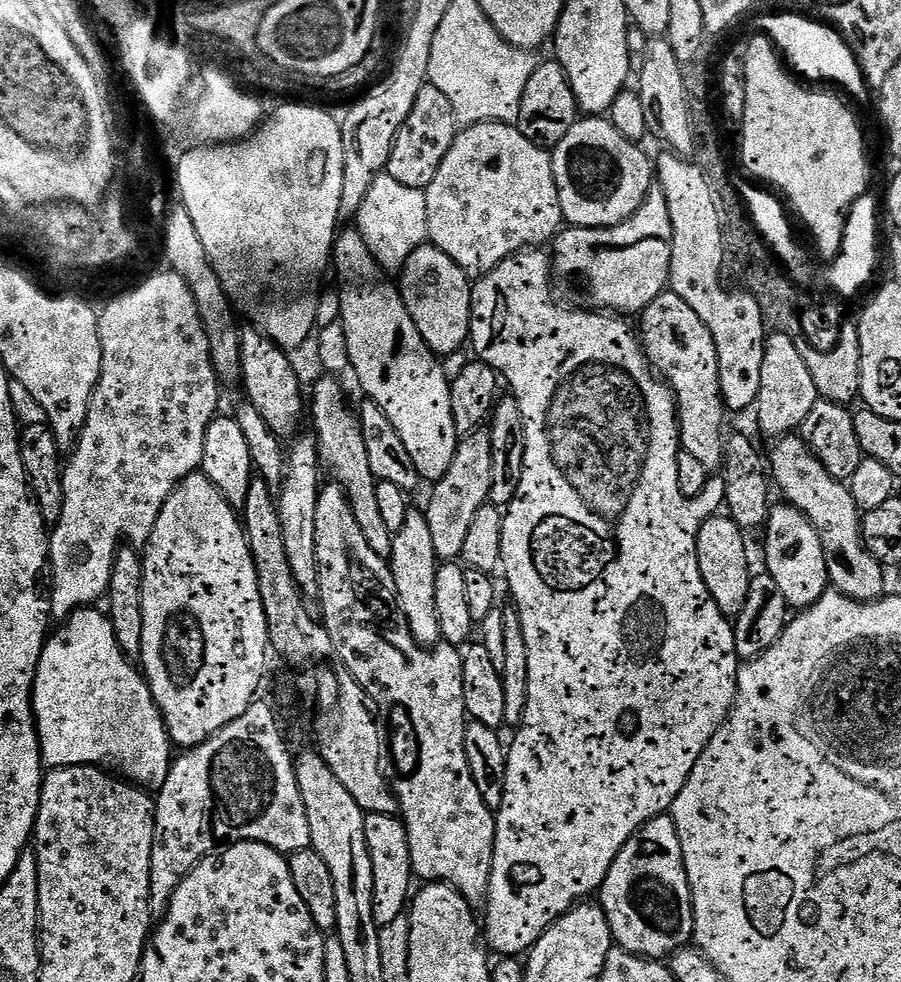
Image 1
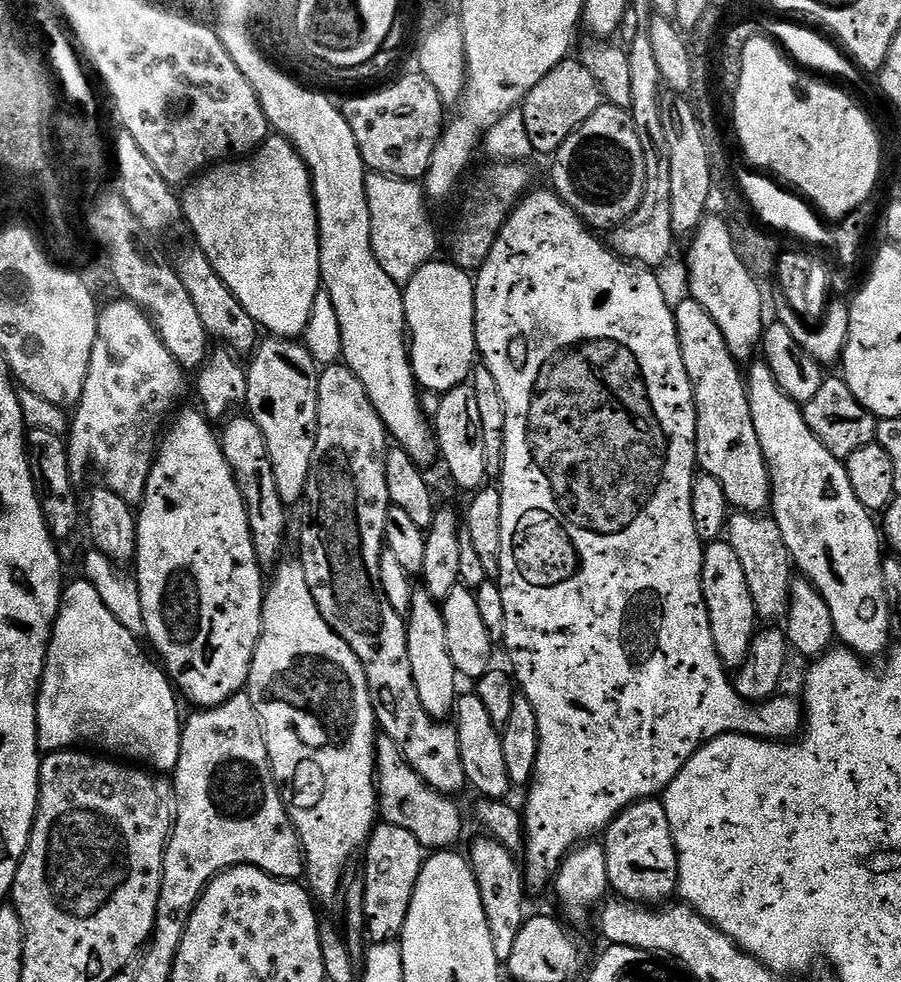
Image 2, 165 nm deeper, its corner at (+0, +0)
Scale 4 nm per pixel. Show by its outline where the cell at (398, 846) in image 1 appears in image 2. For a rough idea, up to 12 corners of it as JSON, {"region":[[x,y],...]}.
{"region":[[380,822],[363,856],[364,930],[374,944],[406,926],[426,849]]}

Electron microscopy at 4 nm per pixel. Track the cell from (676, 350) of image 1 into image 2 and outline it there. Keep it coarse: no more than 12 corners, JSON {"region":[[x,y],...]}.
{"region":[[675,305],[696,403],[696,462],[729,505],[763,513],[768,463],[718,322]]}

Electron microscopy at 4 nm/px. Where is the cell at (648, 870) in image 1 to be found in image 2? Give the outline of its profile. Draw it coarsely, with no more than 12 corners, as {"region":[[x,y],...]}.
{"region":[[663,799],[640,800],[603,833],[617,897],[677,895],[678,854]]}

